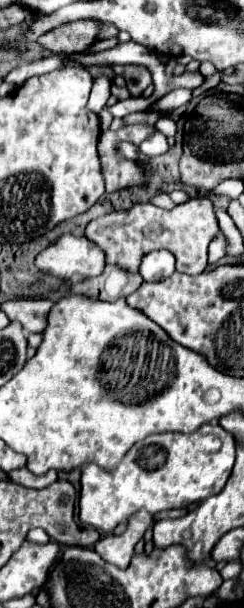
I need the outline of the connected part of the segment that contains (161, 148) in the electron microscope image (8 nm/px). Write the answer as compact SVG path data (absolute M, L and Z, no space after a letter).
M156 133L152 135L150 139L146 139L142 145L140 145L140 151L142 155L146 157L156 157L156 155L164 155L168 151L168 141L162 133Z

